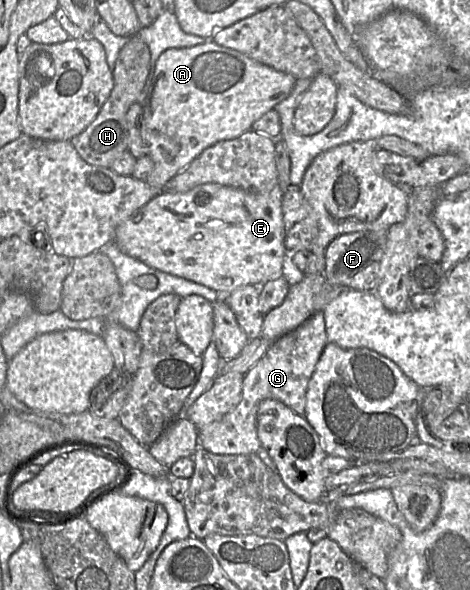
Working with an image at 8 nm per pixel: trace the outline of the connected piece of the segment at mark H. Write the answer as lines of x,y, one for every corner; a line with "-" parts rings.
137,34
121,48
113,69
113,89
97,116
70,143
86,163
110,168
111,164
124,152
128,151
129,130
126,114
129,107
138,101
145,87
150,70
150,50

